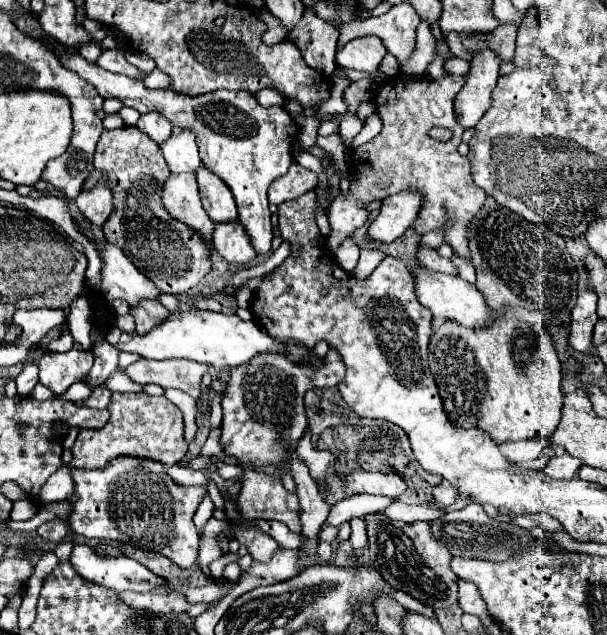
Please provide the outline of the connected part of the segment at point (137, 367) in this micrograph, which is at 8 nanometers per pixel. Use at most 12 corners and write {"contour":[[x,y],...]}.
{"contour":[[140,358],[124,372],[138,384],[200,396],[206,364]]}

